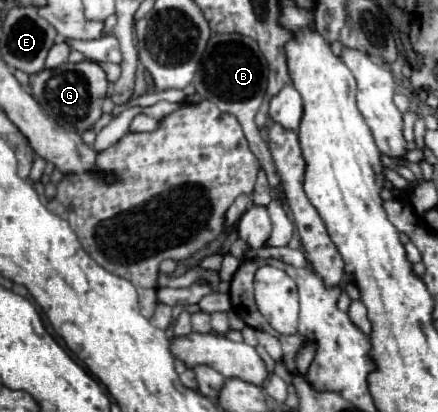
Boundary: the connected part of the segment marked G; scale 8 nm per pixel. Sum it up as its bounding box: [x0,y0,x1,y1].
[31,61,109,133]

